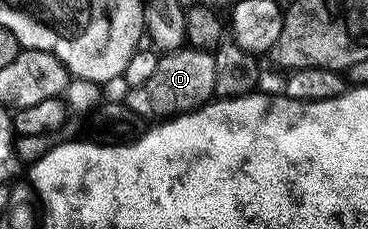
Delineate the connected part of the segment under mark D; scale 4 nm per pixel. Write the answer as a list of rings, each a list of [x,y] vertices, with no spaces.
[[[183,48],[163,53],[156,64],[156,72],[152,72],[144,84],[131,86],[125,92],[126,107],[136,112],[144,120],[165,120],[175,114],[187,114],[199,110],[215,97],[216,64],[214,54],[209,50]]]

